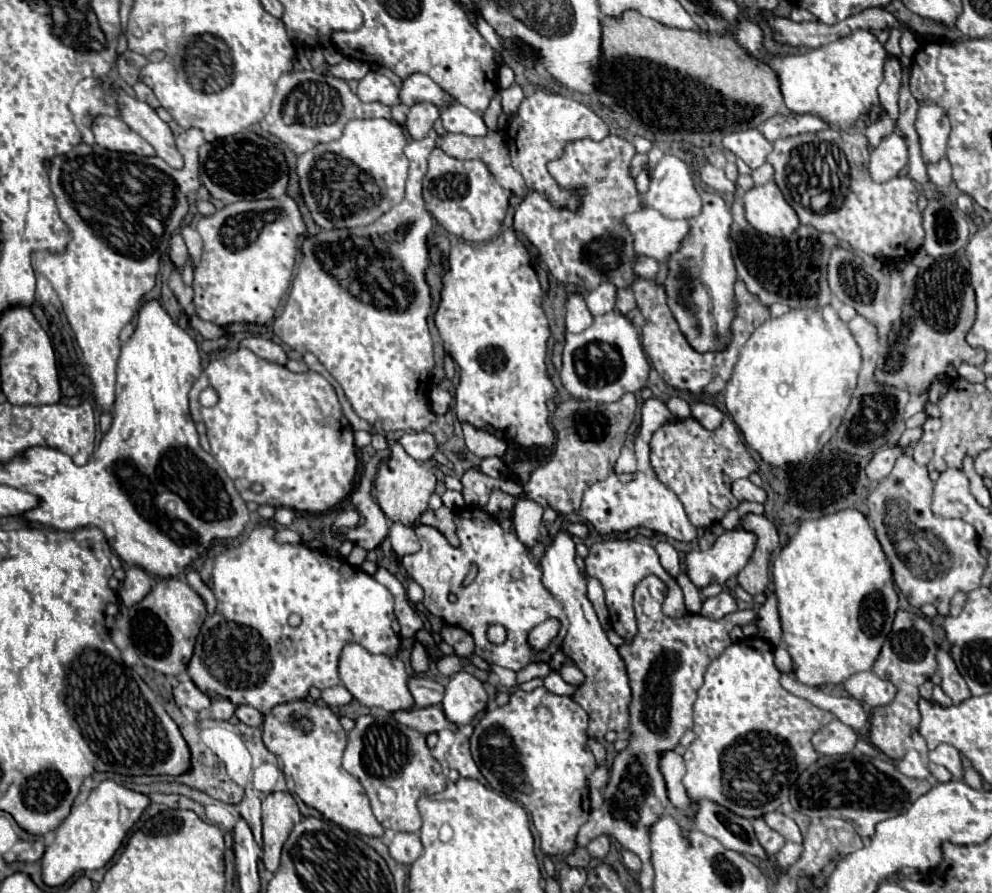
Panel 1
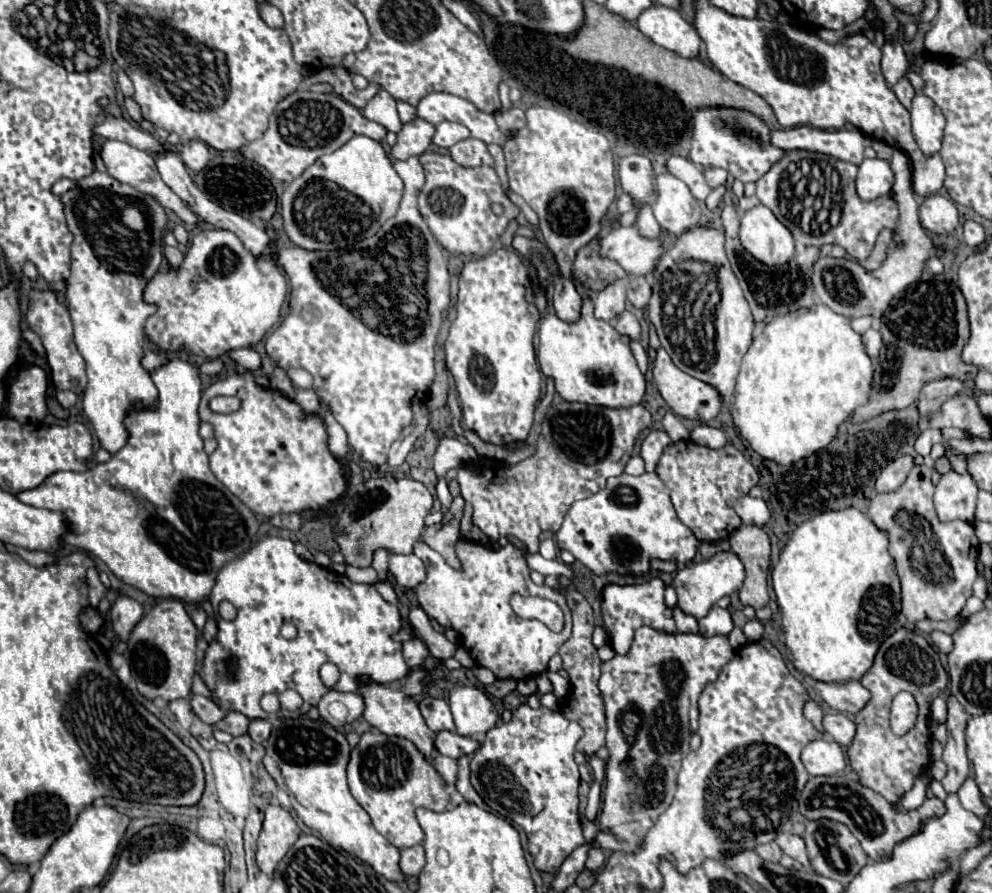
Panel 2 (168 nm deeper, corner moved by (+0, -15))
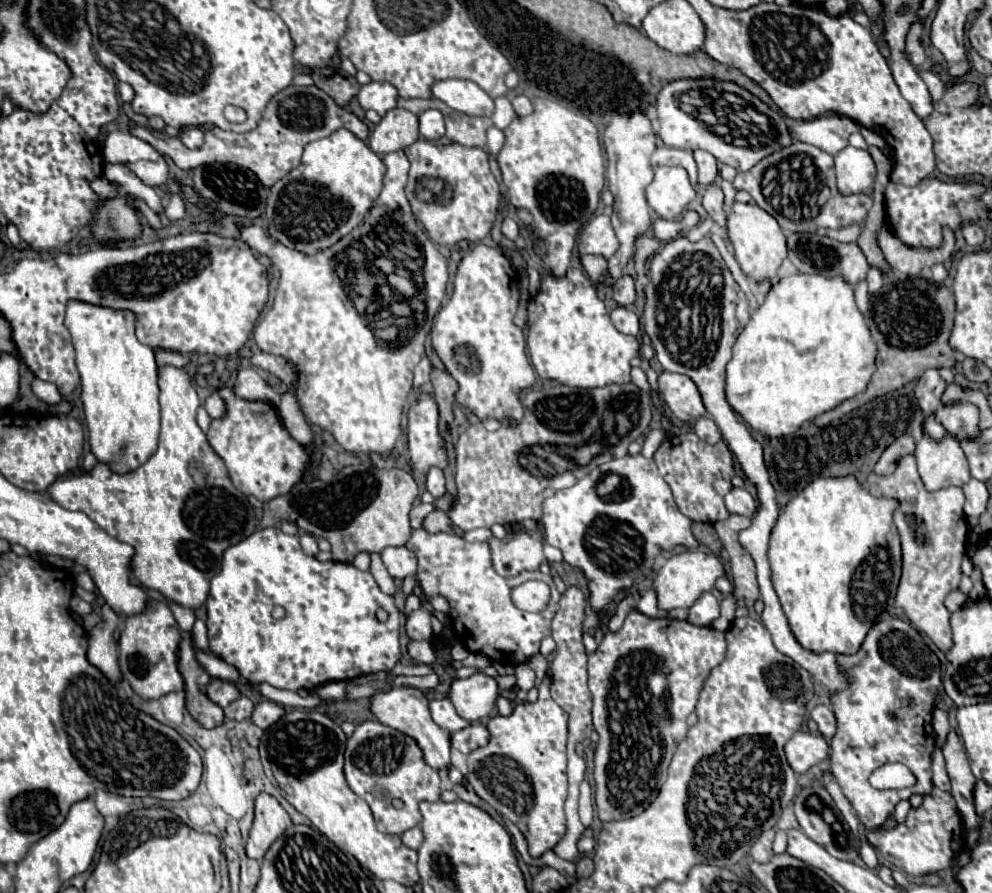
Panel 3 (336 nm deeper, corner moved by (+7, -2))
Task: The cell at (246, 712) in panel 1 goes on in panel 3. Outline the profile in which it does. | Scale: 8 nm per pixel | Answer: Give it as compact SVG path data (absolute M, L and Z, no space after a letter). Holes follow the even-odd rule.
M264 699L262 703L258 703L252 711L252 717L250 721L254 725L258 725L260 729L268 729L272 723L276 723L276 719L280 719L280 715L284 713L284 709L280 705L276 705L274 701L268 701Z

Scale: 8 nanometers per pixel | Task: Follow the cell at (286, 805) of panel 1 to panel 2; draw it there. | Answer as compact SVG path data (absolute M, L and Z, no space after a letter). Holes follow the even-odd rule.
M277 804L267 806L261 834L257 840L257 866L261 868L261 872L273 876L279 860L287 854L299 834L301 830L297 828L293 816L287 810Z

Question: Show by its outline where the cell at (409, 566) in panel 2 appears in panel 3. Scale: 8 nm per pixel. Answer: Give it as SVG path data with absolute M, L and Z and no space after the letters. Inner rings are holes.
M386 547L382 561L394 579L404 579L416 573L416 555L408 547Z

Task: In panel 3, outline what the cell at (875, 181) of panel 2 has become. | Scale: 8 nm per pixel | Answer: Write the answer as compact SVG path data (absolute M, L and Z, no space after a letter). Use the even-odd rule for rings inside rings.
M848 145L834 157L834 163L836 163L838 189L842 195L864 193L872 189L876 177L876 165L866 149Z

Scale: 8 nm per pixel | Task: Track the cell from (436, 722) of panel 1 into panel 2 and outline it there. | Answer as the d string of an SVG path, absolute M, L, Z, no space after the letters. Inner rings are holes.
M439 732L437 738L435 738L435 746L441 754L449 756L449 758L461 758L461 756L469 756L473 754L481 744L473 738L467 738L467 736L461 736L457 732Z

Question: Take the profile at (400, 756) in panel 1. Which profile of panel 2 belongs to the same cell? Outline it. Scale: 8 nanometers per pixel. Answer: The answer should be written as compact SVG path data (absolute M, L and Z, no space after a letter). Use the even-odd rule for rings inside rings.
M365 732L361 742L351 750L347 778L353 798L371 816L373 826L399 850L423 842L423 830L415 818L419 806L443 812L449 804L449 794L439 772L423 758L413 742L381 732Z

